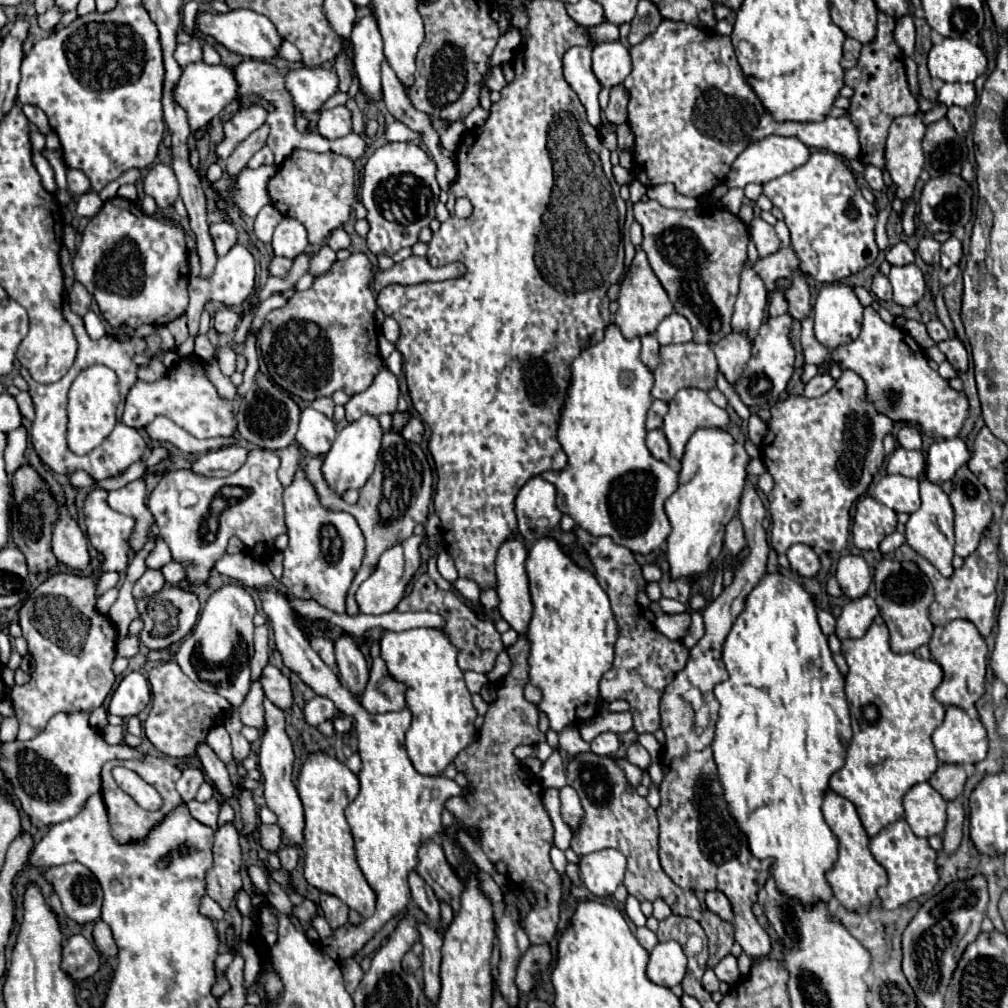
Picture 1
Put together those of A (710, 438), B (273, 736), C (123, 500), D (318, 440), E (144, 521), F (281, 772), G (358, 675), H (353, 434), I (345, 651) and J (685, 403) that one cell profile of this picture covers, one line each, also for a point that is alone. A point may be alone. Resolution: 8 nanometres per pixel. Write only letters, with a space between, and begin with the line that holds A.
A
B F
C E
D
G I
H
J

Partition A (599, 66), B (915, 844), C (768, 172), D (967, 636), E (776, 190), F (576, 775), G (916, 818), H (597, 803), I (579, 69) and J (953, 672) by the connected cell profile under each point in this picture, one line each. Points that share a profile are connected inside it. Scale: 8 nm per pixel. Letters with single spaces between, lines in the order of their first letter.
A
B
C
D J
E
F H
G
I

